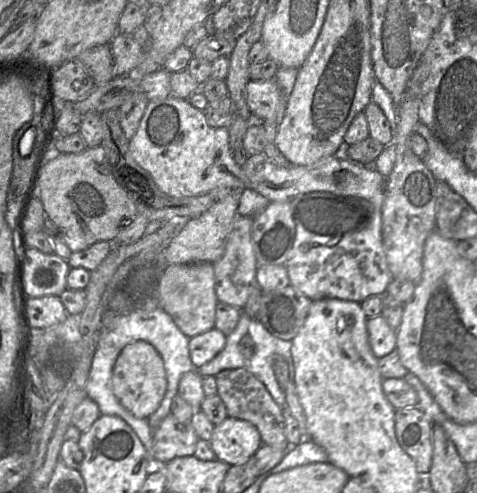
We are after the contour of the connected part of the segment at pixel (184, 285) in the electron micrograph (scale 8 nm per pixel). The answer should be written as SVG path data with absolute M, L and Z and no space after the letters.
M195 262L189 264L166 265L157 285L159 306L167 313L178 329L192 338L214 328L215 295L213 263Z

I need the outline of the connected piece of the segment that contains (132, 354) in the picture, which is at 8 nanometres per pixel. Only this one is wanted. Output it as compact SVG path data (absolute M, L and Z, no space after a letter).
M139 340L121 350L113 366L111 387L120 404L134 417L148 419L158 409L166 386L162 358L152 345Z

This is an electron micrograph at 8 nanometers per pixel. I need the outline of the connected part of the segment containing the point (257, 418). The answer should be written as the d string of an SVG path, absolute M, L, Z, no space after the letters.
M227 369L215 376L217 395L223 401L228 417L248 421L258 430L262 443L281 451L287 451L291 445L284 434L282 407L272 399L263 383L249 371Z

